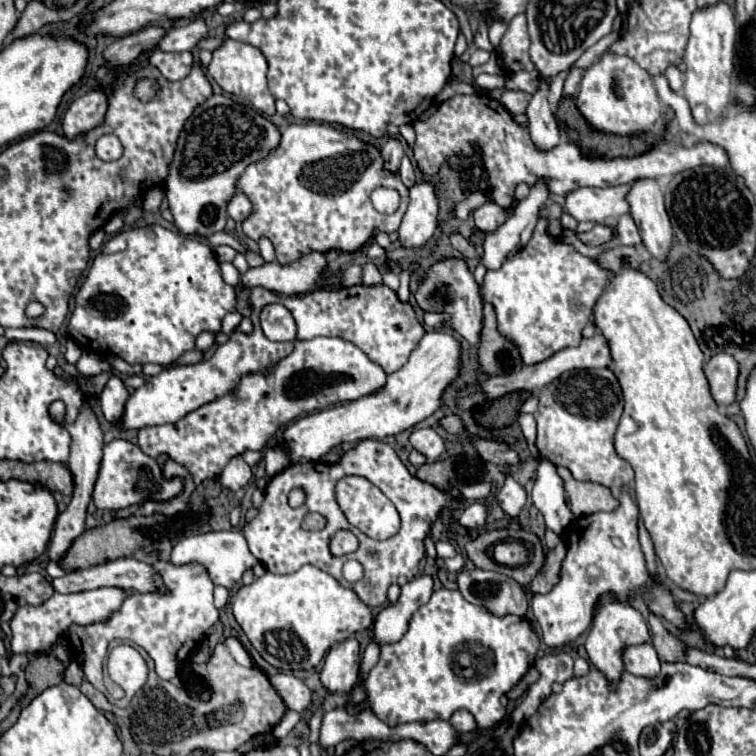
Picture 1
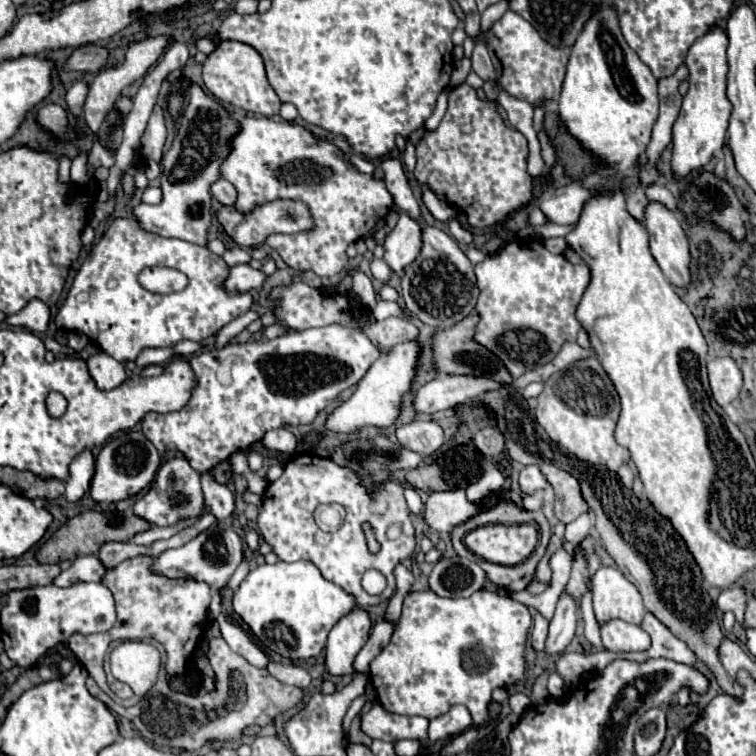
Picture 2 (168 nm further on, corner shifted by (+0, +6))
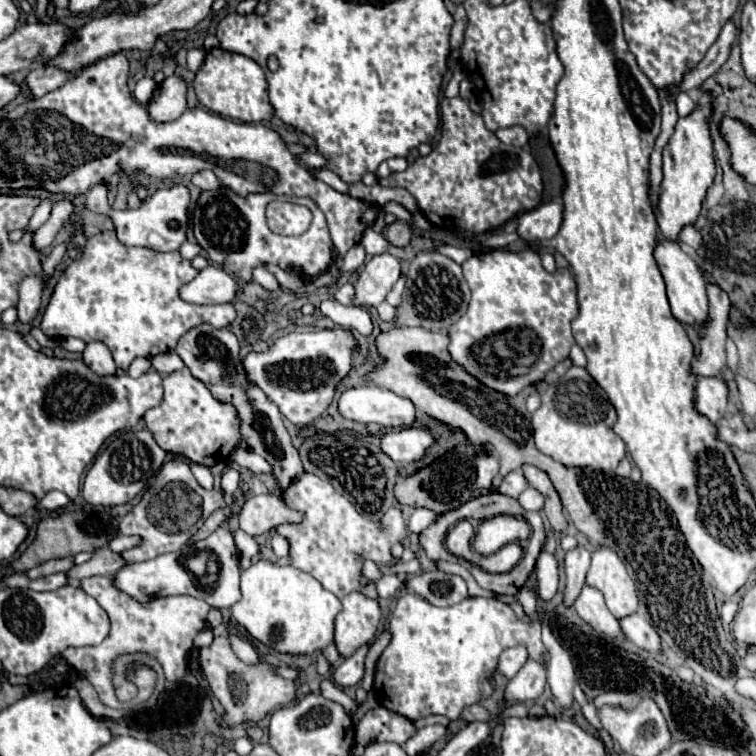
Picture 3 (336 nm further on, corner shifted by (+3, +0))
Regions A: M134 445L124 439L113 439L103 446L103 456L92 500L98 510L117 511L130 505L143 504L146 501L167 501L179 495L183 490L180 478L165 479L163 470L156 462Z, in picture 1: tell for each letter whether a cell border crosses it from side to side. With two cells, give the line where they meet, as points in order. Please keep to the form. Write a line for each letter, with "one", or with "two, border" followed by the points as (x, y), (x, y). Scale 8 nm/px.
A: one

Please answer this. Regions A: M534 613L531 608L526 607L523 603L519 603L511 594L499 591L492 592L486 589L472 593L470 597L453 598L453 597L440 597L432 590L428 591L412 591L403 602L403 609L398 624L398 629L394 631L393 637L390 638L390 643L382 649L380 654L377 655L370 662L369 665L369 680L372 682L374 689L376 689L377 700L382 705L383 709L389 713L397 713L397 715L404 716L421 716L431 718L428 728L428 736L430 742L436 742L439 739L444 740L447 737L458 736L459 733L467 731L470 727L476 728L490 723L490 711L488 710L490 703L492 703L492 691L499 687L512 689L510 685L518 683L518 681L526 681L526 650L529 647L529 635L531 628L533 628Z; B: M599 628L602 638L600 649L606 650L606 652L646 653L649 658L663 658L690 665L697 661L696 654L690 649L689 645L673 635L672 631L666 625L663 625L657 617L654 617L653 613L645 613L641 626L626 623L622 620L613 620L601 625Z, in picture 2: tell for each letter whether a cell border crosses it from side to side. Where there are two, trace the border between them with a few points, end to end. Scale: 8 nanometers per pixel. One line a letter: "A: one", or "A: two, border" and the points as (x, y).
A: two, border (431, 718), (442, 714), (453, 704), (462, 704), (469, 712), (473, 725)
B: two, border (641, 626), (650, 638), (650, 646), (647, 652)

